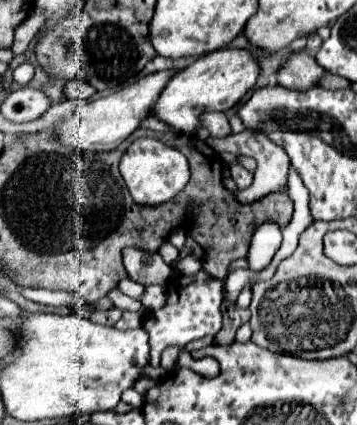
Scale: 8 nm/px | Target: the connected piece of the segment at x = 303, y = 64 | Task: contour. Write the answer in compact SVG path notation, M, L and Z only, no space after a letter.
M301 48L301 50L293 50L277 70L277 86L297 92L307 92L309 88L319 86L319 82L327 74L329 72L321 68L317 60L305 52L305 48Z

